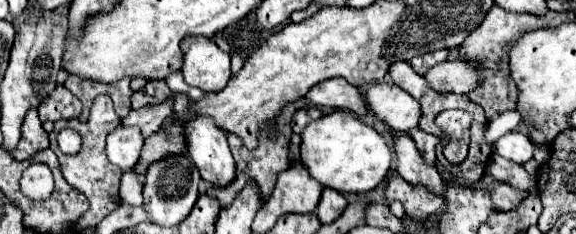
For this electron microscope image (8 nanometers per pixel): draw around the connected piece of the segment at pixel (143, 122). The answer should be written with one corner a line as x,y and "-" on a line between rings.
174,95
158,107
142,107
136,111
132,109
128,113
128,117
122,119
122,125
136,125
136,127
140,127
144,137
150,137
156,131
160,131
164,121
172,115
172,105
174,105

